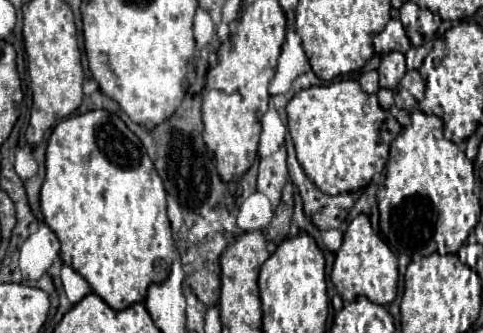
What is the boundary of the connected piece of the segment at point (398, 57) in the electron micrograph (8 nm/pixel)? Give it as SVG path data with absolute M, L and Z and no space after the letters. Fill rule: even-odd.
M392 51L382 57L382 63L378 67L380 73L380 87L396 89L402 75L406 73L406 59L400 51Z

